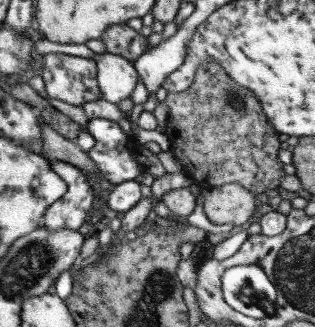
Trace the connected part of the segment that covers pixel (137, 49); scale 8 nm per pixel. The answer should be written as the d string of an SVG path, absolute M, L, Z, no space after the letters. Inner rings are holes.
M115 24L109 26L102 33L99 41L101 41L103 47L105 47L104 53L112 53L113 55L124 57L131 62L134 62L146 50L146 37L139 34L138 31L129 28L126 24Z

